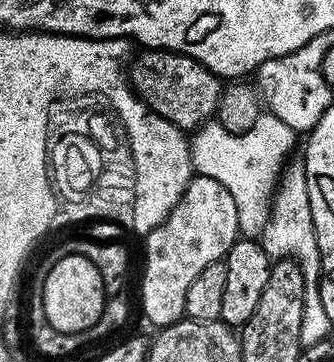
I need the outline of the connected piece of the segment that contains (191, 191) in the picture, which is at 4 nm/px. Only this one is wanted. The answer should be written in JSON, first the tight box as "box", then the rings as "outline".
{"box":[138,174,240,329],"outline":[[[197,174],[183,188],[184,196],[175,200],[174,206],[167,212],[166,218],[161,222],[160,226],[152,231],[147,232],[146,251],[151,256],[148,265],[147,283],[144,288],[138,291],[140,303],[144,306],[144,315],[152,323],[157,323],[157,328],[163,329],[169,327],[170,324],[177,322],[184,315],[184,302],[186,297],[193,290],[196,278],[211,265],[212,262],[223,260],[227,256],[228,250],[231,249],[233,243],[238,239],[238,228],[240,218],[236,212],[236,202],[234,197],[230,197],[230,193],[218,181],[214,181],[210,177]]]}

